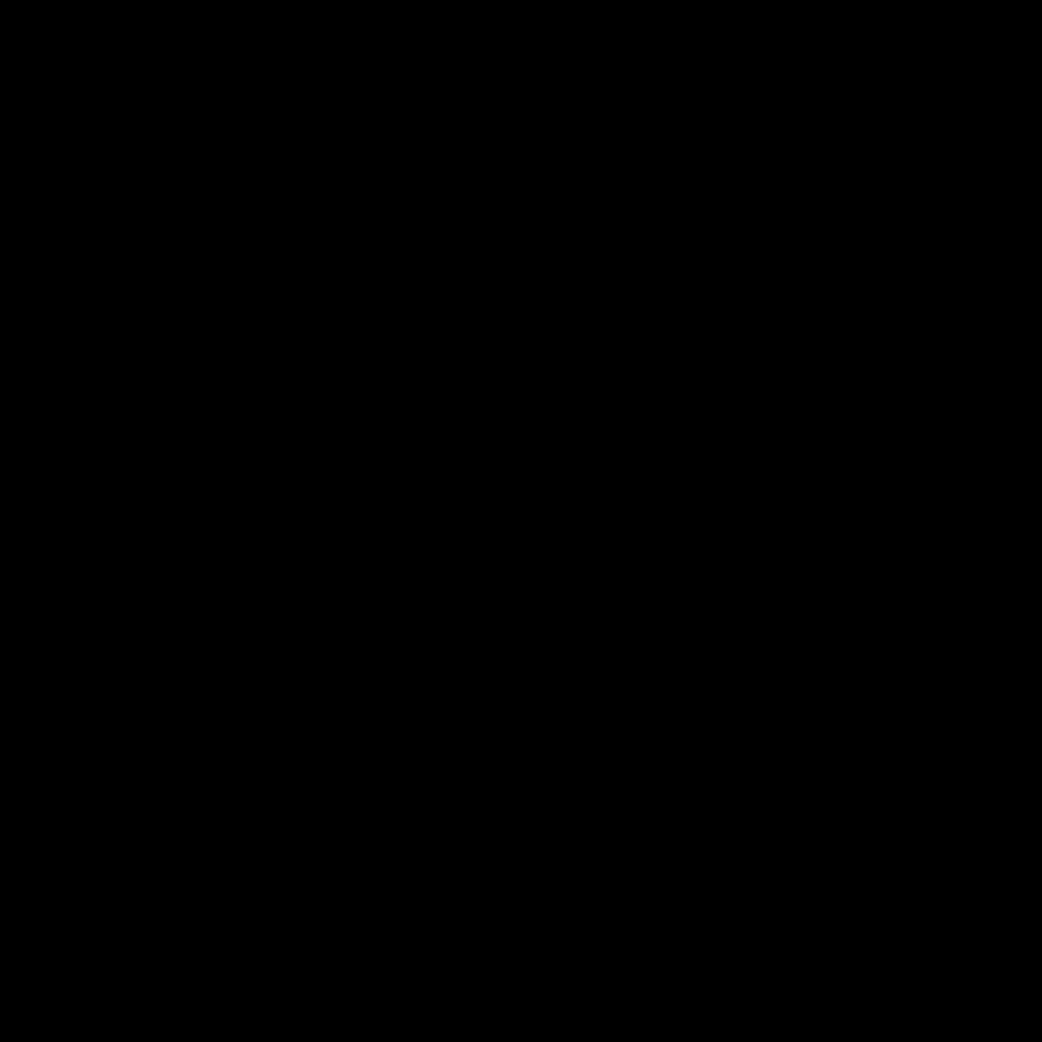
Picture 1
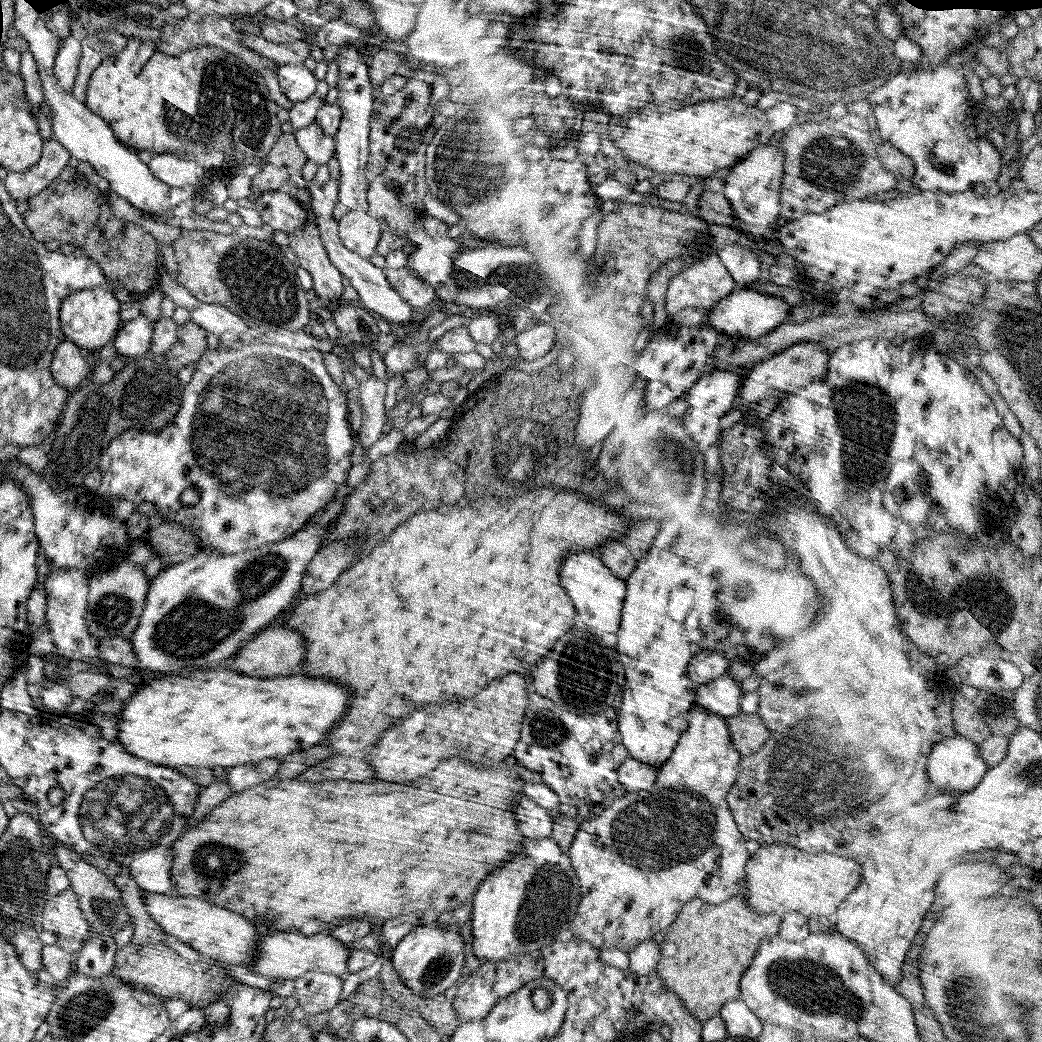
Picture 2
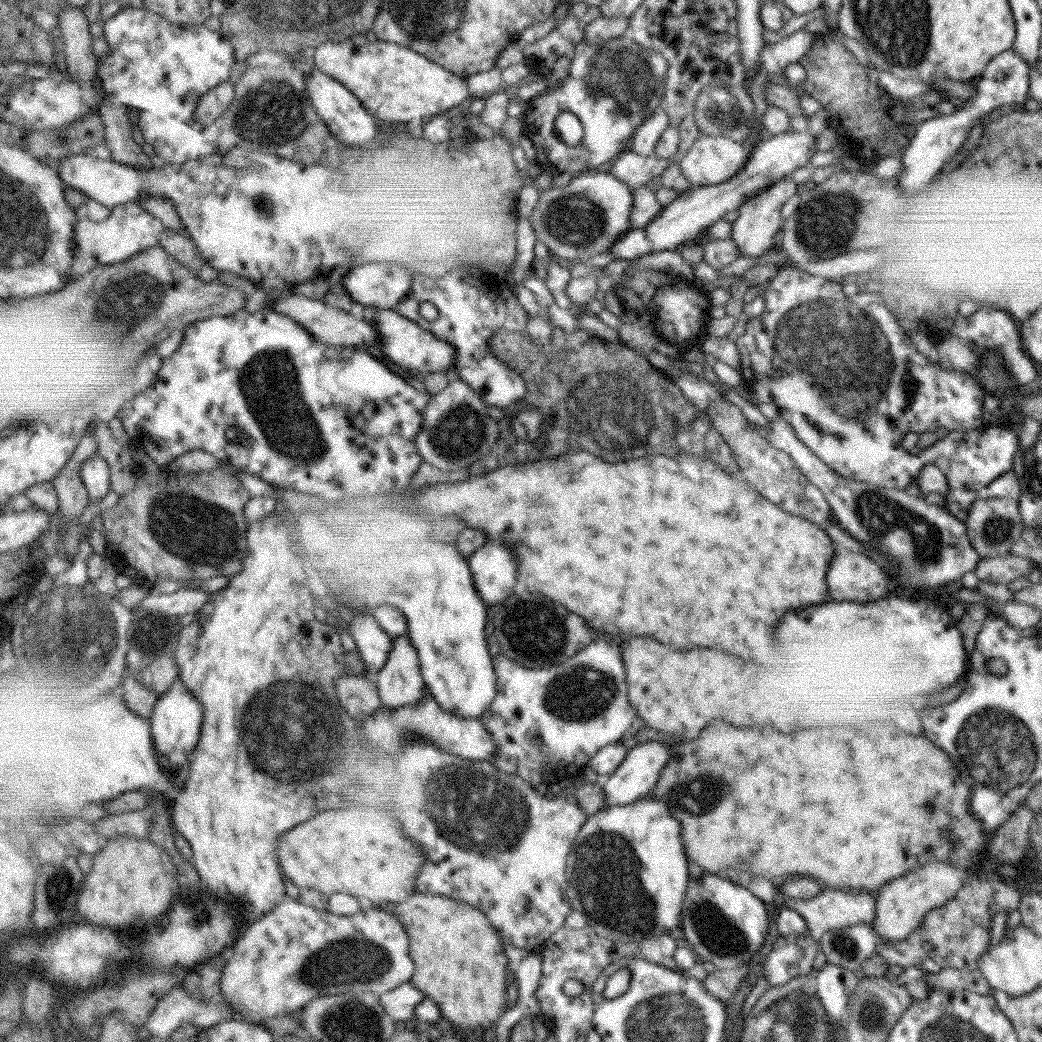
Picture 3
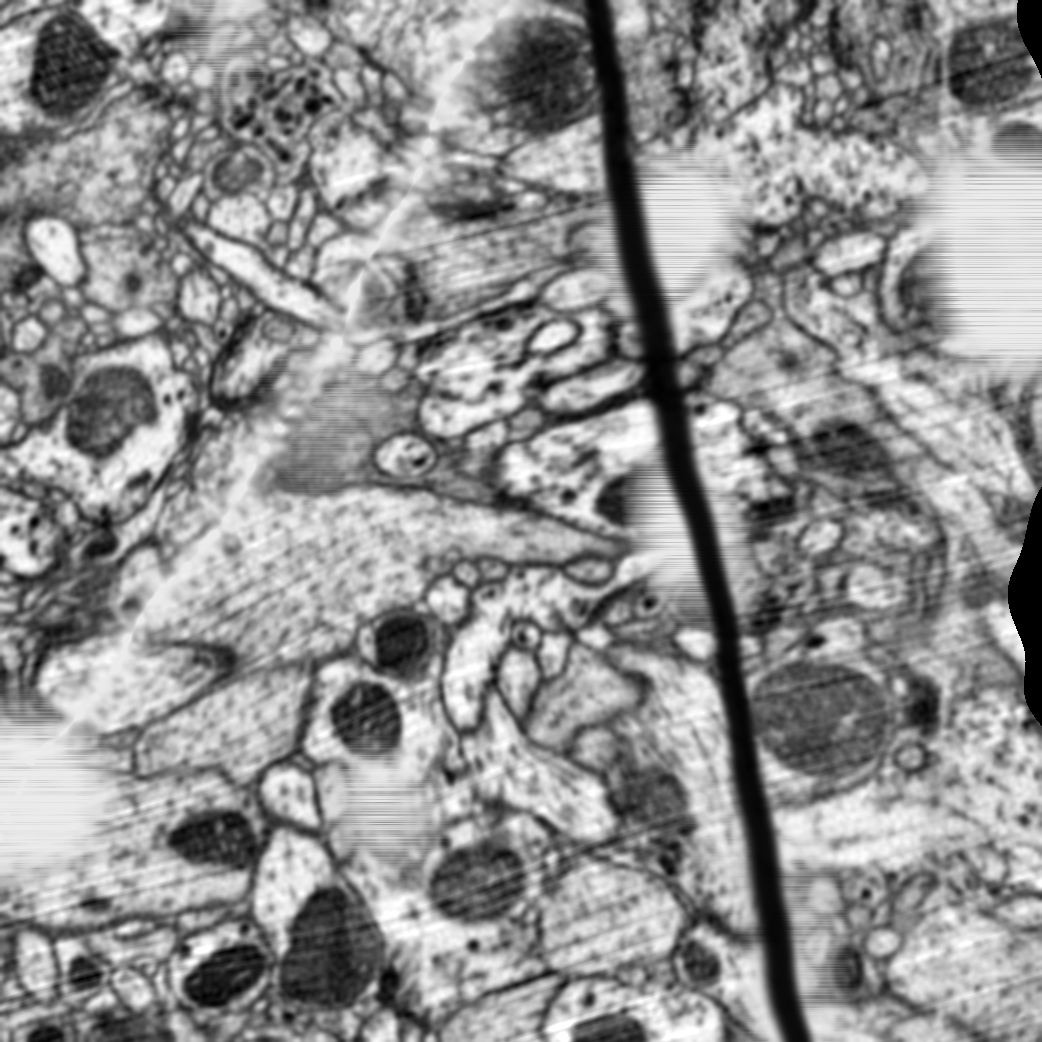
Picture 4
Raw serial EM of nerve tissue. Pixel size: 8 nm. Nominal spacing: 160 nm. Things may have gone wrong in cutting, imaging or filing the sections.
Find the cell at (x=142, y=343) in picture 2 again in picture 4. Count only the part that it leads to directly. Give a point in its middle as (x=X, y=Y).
(x=26, y=336)

